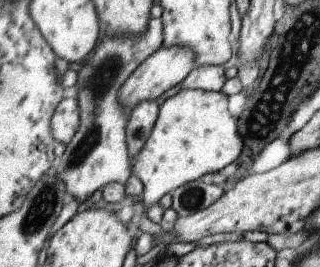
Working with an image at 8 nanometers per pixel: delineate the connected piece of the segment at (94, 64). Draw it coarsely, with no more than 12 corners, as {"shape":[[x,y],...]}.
{"shape":[[162,20],[105,37],[76,73],[78,129],[52,172],[83,202],[132,174],[117,91]]}

